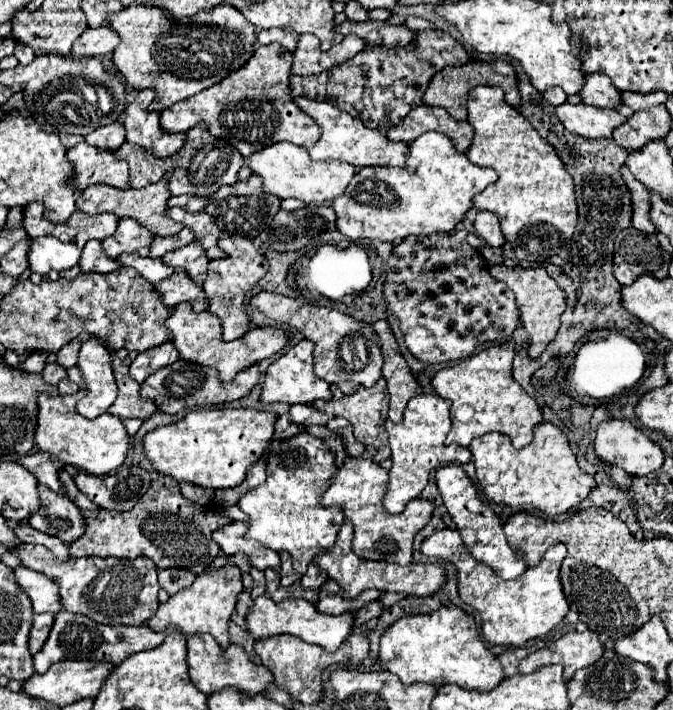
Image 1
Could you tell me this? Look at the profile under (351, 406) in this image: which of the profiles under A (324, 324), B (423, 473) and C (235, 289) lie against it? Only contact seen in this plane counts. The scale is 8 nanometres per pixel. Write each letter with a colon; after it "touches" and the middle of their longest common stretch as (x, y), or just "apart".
A: touches (363, 386)
B: touches (386, 432)
C: apart

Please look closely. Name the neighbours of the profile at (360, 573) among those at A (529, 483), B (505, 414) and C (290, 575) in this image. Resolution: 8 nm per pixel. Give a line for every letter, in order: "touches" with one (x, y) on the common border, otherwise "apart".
A: apart
B: apart
C: apart

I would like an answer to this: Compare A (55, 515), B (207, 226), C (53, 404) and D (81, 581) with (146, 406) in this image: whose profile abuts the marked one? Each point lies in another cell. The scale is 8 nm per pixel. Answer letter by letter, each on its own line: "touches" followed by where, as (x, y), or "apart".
A: apart
B: apart
C: touches (114, 414)
D: apart

